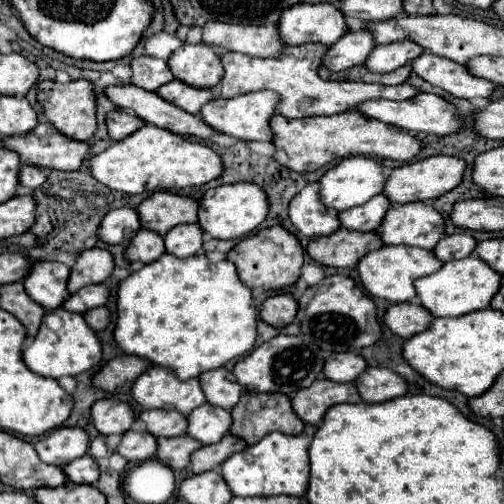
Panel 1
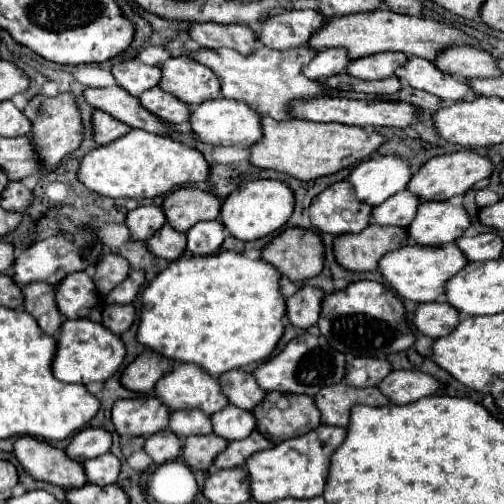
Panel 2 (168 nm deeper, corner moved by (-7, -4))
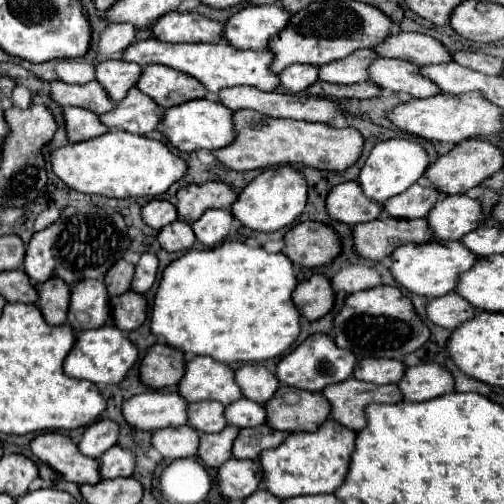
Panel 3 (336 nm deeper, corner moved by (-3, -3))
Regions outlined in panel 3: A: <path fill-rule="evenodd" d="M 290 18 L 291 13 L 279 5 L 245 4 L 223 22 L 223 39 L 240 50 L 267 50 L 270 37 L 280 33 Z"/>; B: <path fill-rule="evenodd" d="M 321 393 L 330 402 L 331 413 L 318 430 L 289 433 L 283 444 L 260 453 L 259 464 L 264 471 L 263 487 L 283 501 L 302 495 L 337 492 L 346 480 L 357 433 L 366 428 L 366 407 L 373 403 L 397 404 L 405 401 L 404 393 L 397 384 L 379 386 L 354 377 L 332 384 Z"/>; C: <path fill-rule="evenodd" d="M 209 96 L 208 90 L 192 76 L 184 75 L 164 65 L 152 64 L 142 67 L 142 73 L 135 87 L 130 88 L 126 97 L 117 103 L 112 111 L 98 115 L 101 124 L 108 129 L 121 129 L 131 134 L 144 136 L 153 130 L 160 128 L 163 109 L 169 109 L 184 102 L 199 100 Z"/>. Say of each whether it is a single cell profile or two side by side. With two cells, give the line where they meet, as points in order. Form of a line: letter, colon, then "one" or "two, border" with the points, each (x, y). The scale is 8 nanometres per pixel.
A: one
B: two, border (330, 418), (349, 427), (356, 433)
C: two, border (135, 87), (149, 97), (163, 108)

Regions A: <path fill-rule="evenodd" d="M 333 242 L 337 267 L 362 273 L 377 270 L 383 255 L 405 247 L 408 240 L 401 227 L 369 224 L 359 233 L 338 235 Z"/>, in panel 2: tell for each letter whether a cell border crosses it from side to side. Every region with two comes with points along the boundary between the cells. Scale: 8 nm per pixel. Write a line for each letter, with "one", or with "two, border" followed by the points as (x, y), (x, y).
A: one

